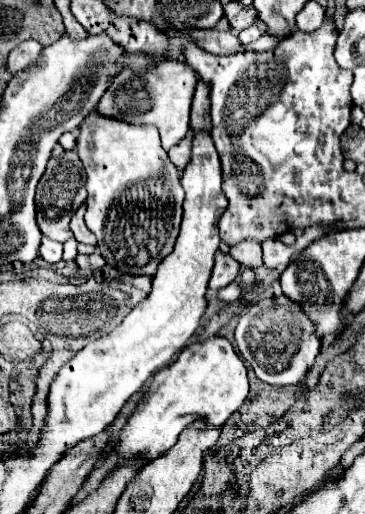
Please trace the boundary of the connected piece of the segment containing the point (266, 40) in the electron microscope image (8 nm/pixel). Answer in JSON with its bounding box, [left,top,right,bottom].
[242,34,278,52]

